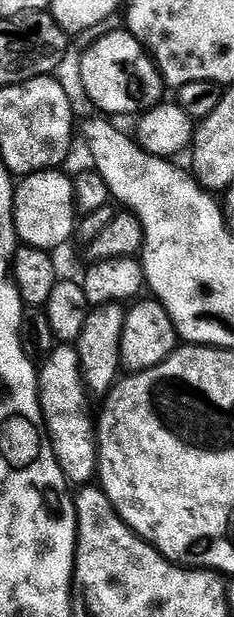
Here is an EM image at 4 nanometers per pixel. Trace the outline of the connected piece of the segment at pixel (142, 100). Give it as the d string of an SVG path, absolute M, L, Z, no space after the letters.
M114 32L103 36L79 59L81 86L105 116L140 115L162 101L163 79L157 63L134 34Z

